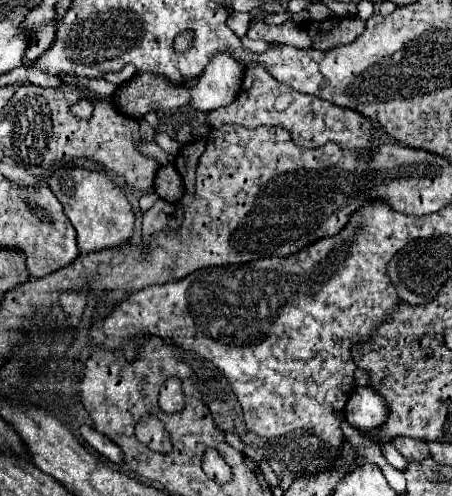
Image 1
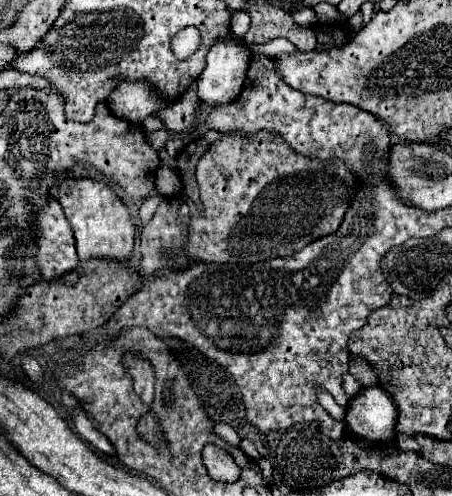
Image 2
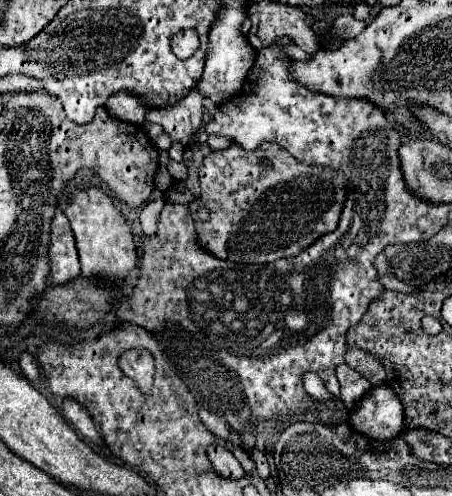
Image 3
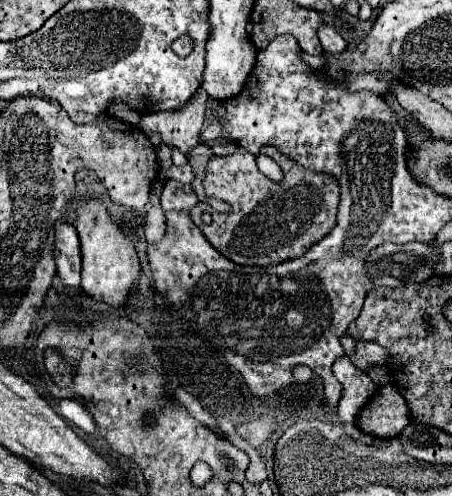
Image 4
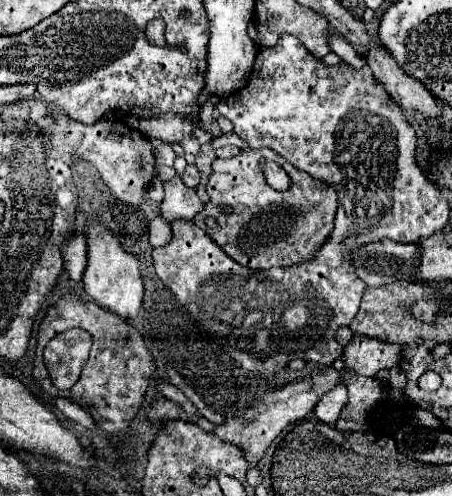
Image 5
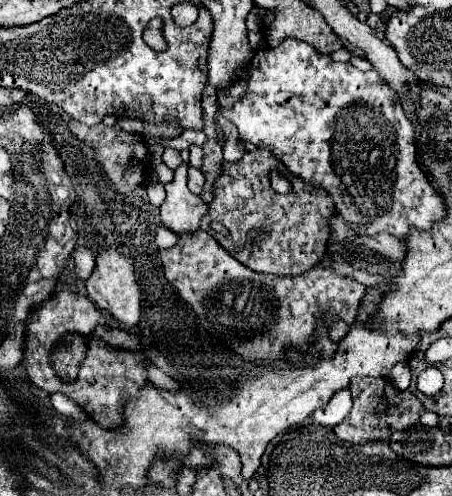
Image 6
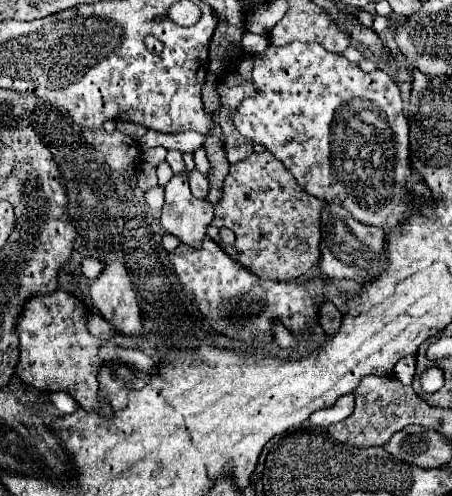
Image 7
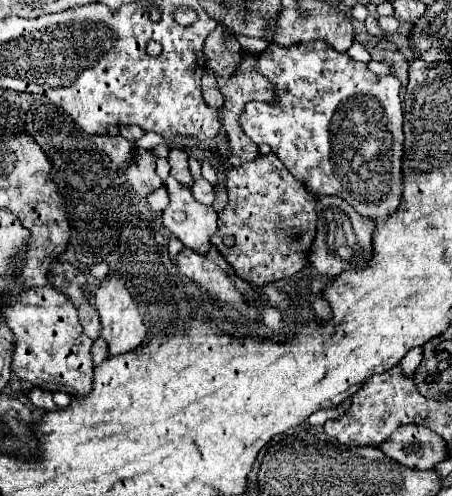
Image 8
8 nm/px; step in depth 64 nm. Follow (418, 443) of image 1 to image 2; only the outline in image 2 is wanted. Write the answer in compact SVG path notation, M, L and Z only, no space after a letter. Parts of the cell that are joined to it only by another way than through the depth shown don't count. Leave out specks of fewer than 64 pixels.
M397 434L395 441L398 448L402 448L402 450L414 450L414 452L418 452L418 448L420 448L418 442L413 437L405 434Z

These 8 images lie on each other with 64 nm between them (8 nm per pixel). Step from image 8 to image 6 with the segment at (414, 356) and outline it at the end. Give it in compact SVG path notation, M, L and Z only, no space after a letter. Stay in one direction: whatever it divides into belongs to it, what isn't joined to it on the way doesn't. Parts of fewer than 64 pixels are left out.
M406 362L396 364L396 366L392 368L392 372L390 372L392 382L394 382L400 390L406 390L406 388L410 386L410 376L412 376L412 370L408 368L408 364L406 364Z

